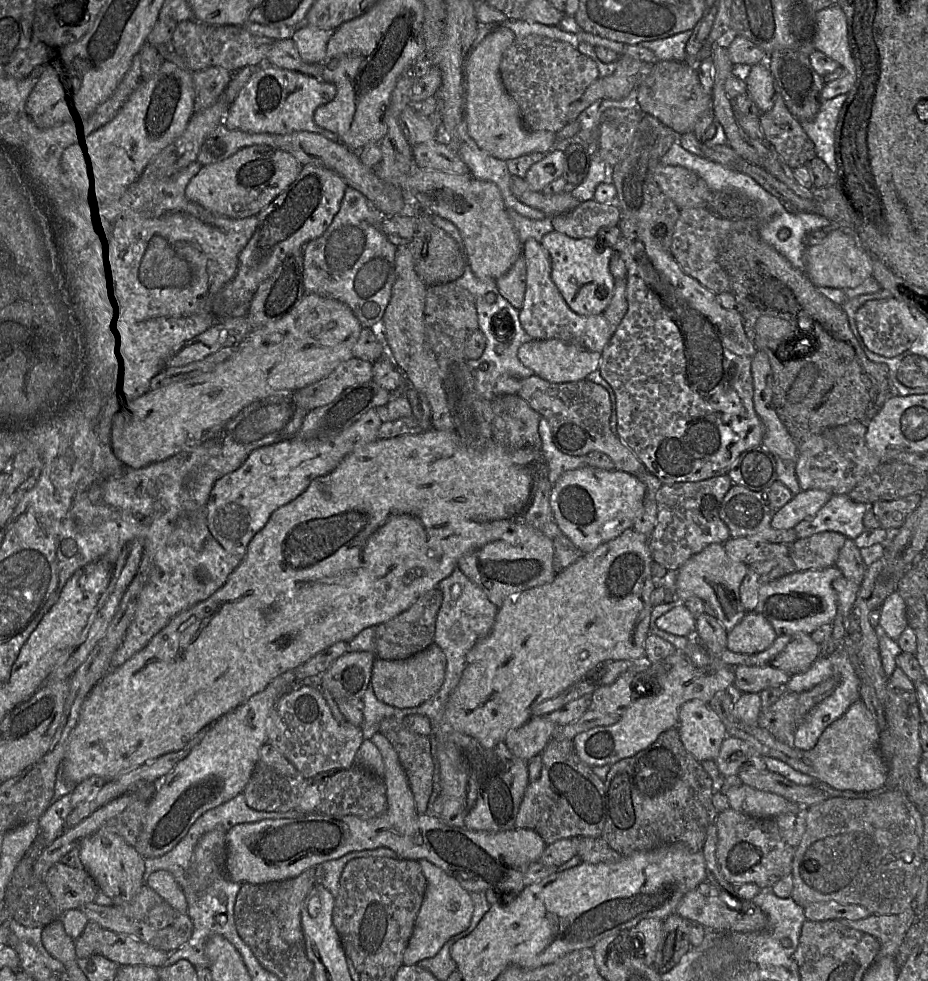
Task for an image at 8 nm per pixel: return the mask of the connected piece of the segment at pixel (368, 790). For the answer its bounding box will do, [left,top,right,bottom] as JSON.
[315,764,387,819]

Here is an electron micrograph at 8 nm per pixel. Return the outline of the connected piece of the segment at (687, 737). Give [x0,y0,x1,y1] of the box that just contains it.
[677,700,727,760]

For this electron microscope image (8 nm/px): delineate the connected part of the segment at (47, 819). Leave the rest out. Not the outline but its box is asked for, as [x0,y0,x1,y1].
[37,794,72,848]

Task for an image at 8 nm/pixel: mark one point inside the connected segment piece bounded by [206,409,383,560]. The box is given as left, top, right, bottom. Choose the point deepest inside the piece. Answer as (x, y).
(240, 503)

